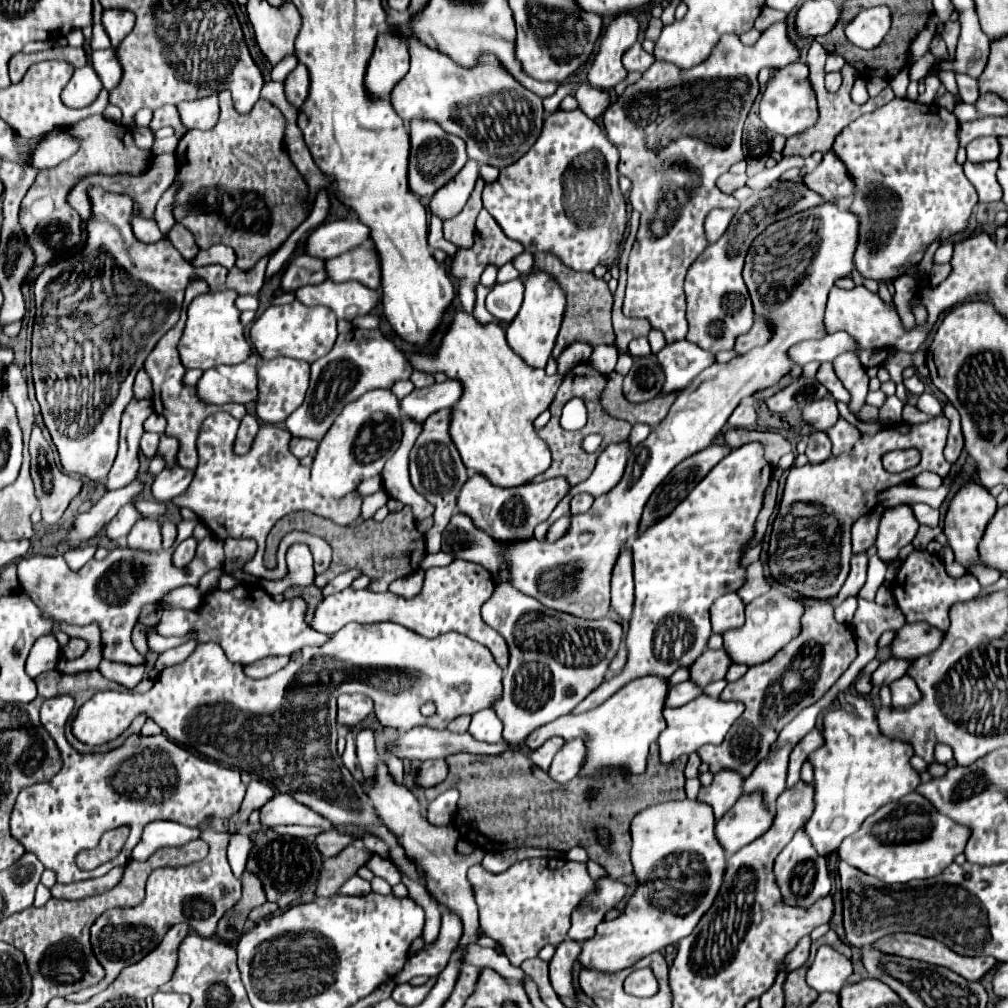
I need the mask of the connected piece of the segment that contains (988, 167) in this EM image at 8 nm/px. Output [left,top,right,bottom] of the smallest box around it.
[965,161,1001,203]

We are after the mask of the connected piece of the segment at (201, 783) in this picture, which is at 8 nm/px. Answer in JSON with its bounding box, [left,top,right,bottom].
[11,695,247,883]

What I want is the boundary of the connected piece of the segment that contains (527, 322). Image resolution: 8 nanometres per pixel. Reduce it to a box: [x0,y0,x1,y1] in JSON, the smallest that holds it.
[507,253,565,367]

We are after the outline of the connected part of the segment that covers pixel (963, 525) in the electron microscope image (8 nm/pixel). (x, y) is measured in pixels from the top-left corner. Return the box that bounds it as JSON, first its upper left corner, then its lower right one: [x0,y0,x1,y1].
[943,481,997,573]

